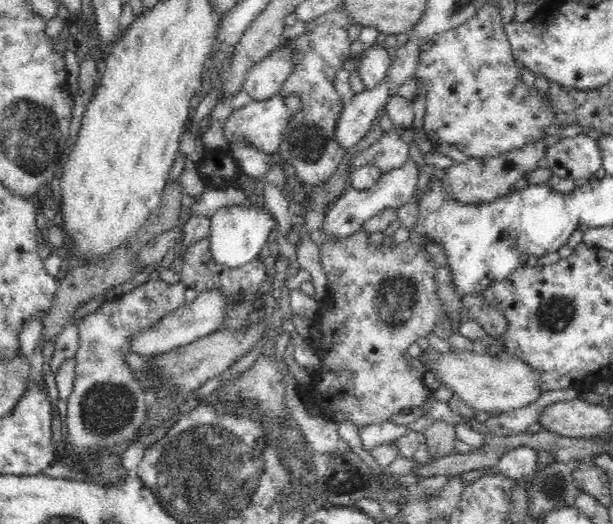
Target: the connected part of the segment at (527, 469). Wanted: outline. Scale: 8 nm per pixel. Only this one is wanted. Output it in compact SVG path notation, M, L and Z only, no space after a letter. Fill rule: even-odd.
M522 445L510 448L504 453L496 466L496 470L506 477L518 480L530 476L536 470L536 466L538 466L538 451Z

